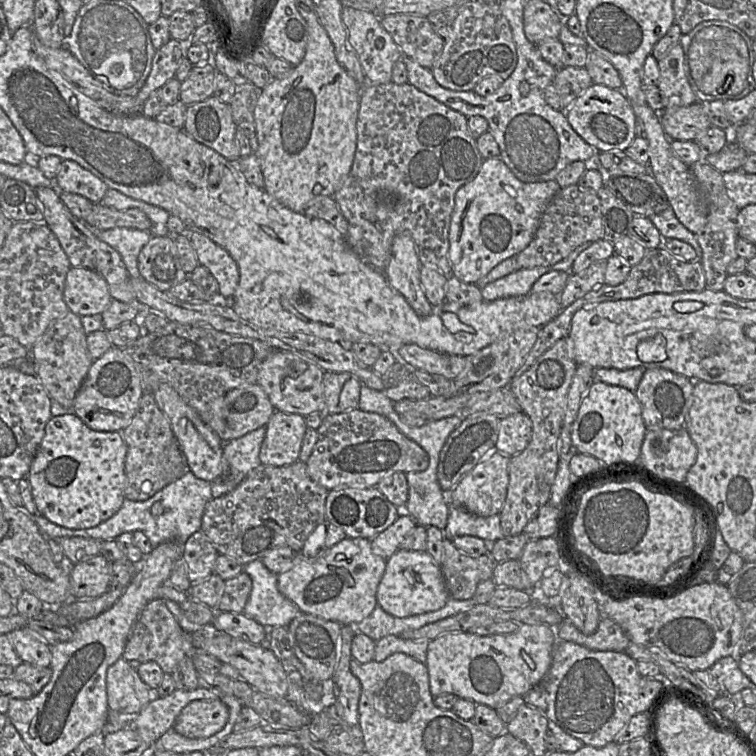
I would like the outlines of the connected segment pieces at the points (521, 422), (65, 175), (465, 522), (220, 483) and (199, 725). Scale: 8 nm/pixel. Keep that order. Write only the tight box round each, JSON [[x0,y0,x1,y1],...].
[[495,412,532,457],[54,160,109,203],[442,507,503,541],[211,426,266,498],[172,700,229,738]]

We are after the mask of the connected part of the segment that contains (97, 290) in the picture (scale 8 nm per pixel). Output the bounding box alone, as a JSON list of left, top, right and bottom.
[63,267,112,317]

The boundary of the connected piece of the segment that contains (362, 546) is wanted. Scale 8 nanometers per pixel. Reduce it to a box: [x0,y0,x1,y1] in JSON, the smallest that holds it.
[278,537,386,626]

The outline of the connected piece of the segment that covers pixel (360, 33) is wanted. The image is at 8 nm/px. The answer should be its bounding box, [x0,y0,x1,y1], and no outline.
[341,5,403,85]

